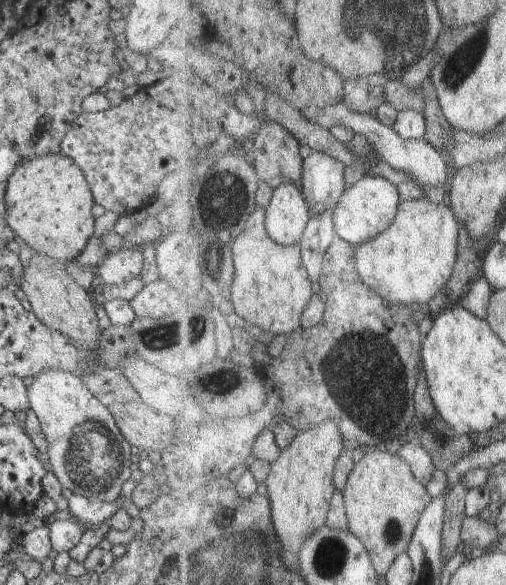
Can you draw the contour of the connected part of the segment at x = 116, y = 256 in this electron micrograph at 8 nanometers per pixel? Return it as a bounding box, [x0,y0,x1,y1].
[97,246,144,285]

